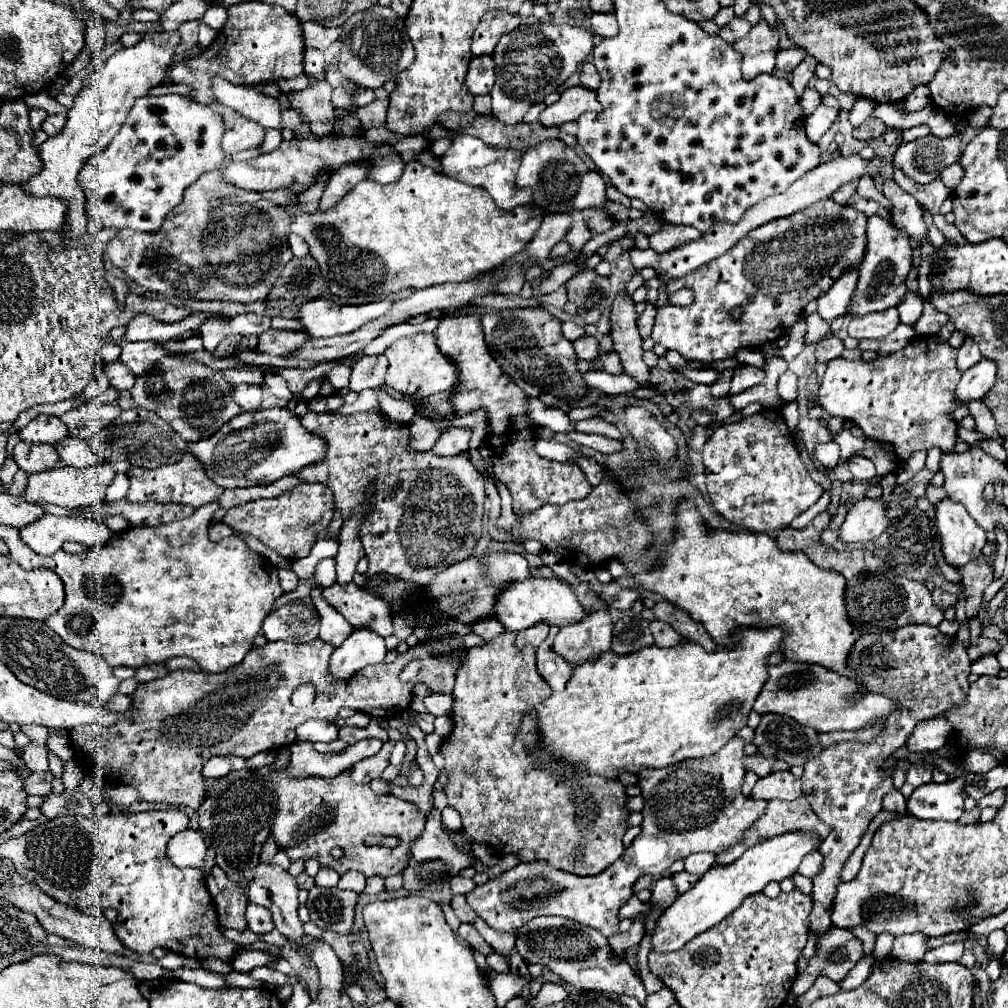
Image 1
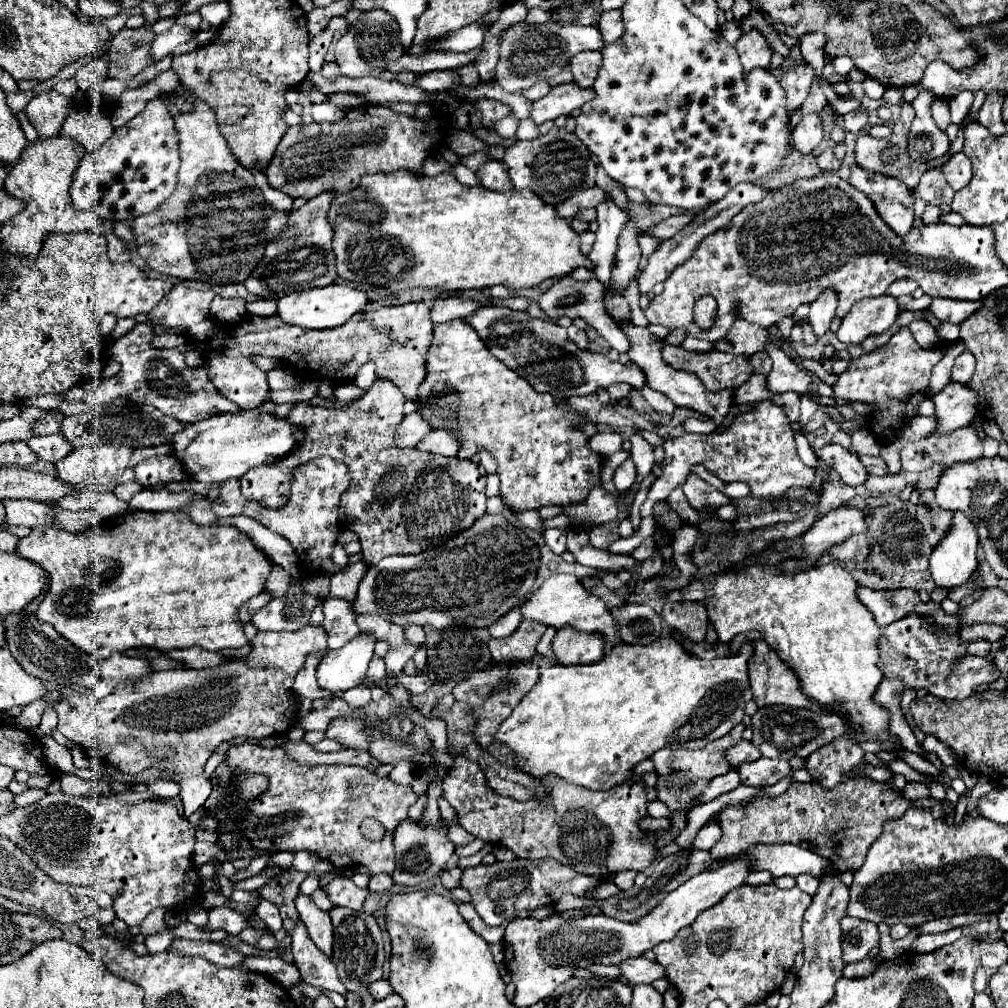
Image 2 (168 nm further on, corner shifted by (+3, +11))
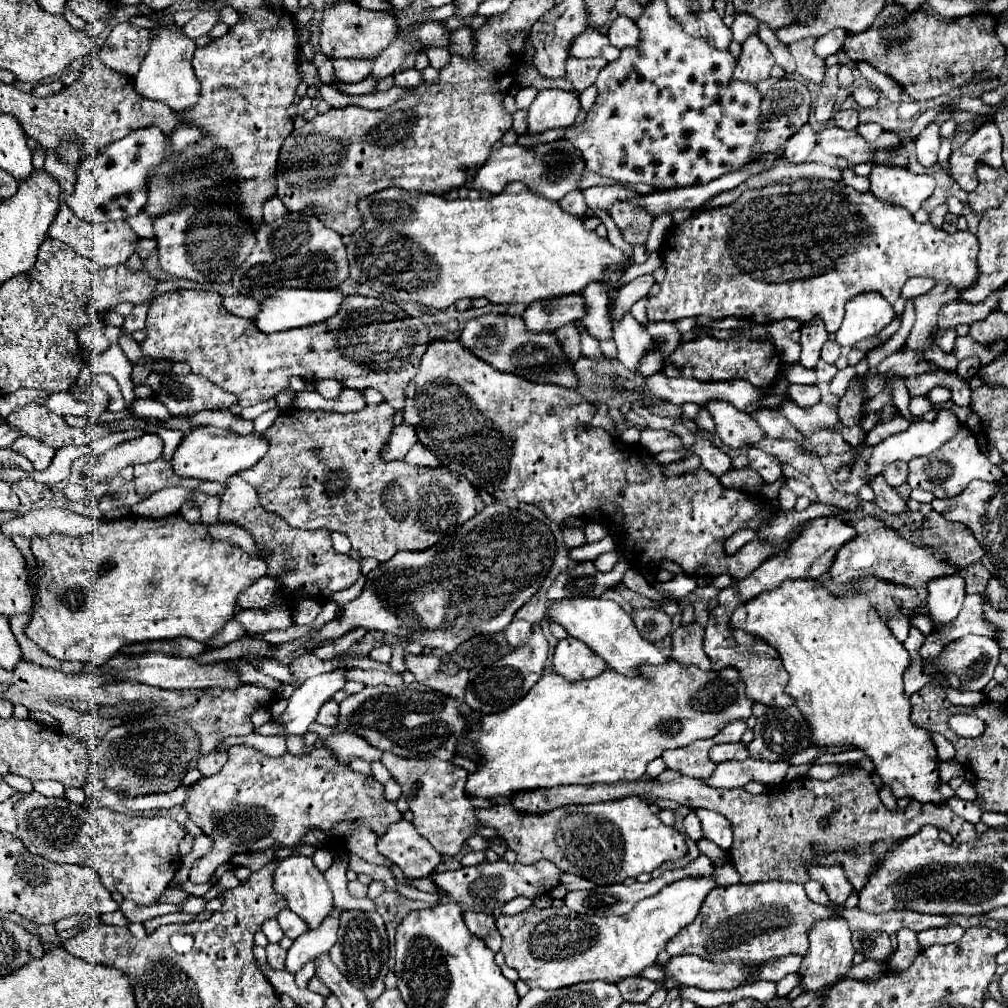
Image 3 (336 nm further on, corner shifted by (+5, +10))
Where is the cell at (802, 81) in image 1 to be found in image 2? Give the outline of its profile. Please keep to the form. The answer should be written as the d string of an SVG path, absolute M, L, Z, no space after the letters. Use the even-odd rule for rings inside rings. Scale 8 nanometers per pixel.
M793 65L793 67L785 69L785 73L781 77L781 87L787 93L789 115L803 105L807 91L813 83L813 77L815 77L815 69L811 69L811 65Z

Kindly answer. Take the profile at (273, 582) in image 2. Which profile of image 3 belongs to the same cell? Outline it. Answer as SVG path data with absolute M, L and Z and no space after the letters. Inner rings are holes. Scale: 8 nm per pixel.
M271 576L259 578L253 586L249 586L243 594L237 596L239 608L267 608L277 592L277 580Z

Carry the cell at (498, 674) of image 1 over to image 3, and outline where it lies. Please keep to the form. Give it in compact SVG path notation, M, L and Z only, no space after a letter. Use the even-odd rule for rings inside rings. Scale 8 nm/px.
M637 796L625 800L611 800L601 804L571 804L555 810L555 816L521 816L511 804L495 806L489 810L475 810L477 820L483 826L499 830L499 836L517 854L517 862L533 864L543 858L551 860L559 870L579 874L593 884L621 884L627 878L637 878L639 874L649 874L663 862L681 860L687 854L687 842L681 832L665 826L655 814L651 814L649 804Z

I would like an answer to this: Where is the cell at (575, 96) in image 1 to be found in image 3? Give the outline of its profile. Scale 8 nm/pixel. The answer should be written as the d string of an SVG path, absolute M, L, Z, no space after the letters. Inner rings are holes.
M541 90L529 110L529 132L541 134L551 128L573 126L581 104L573 92Z

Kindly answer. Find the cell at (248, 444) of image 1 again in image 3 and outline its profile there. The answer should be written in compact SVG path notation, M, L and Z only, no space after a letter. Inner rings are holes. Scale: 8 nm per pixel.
M195 428L189 432L183 442L179 444L171 466L177 476L181 478L197 478L197 480L211 480L211 482L225 482L229 476L247 470L249 466L255 466L265 452L269 450L269 444L259 434L239 436L231 430L219 430L219 428Z

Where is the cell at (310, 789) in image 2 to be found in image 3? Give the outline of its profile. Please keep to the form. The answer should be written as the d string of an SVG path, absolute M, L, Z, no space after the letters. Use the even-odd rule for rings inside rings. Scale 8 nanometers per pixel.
M231 746L229 760L213 774L195 782L183 802L189 818L213 840L209 854L191 868L191 882L209 882L209 876L233 854L263 852L267 848L285 848L297 844L311 826L323 828L329 838L341 840L333 826L339 820L357 820L383 834L391 822L401 818L393 802L385 800L384 787L373 778L337 764L329 748L317 746L309 754L265 756L251 746Z

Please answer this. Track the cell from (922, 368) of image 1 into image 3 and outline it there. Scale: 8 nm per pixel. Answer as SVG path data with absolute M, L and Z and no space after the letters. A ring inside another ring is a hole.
M965 428L963 432L953 436L945 446L941 446L941 450L935 450L933 454L929 454L925 458L915 458L909 462L909 486L927 490L937 498L953 498L953 496L961 494L961 490L965 490L967 484L975 478L987 480L987 482L997 482L1003 476L1005 476L1005 472L999 466L995 466L993 462L989 462L989 458L979 450L977 440L969 428Z

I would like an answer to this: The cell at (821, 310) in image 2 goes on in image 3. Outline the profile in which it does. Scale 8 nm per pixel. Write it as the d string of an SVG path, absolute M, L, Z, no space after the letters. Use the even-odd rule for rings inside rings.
M815 320L815 322L807 322L801 326L801 360L799 364L803 368L809 368L813 370L821 358L821 348L823 344L827 342L829 334L825 330L825 324L821 320Z

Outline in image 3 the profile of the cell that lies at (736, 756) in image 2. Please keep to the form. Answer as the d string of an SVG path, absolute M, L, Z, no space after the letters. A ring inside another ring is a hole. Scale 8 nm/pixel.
M737 742L737 744L717 744L709 750L709 758L719 764L719 762L725 762L725 760L745 760L749 758L747 756L747 750L745 750L745 744Z

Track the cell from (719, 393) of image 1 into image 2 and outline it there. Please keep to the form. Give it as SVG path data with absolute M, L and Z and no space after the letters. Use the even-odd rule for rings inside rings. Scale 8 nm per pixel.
M665 345L661 353L665 363L673 369L695 373L703 381L707 391L721 391L727 387L735 389L743 385L753 373L747 355L729 355L717 349L709 353L689 353L673 345Z

